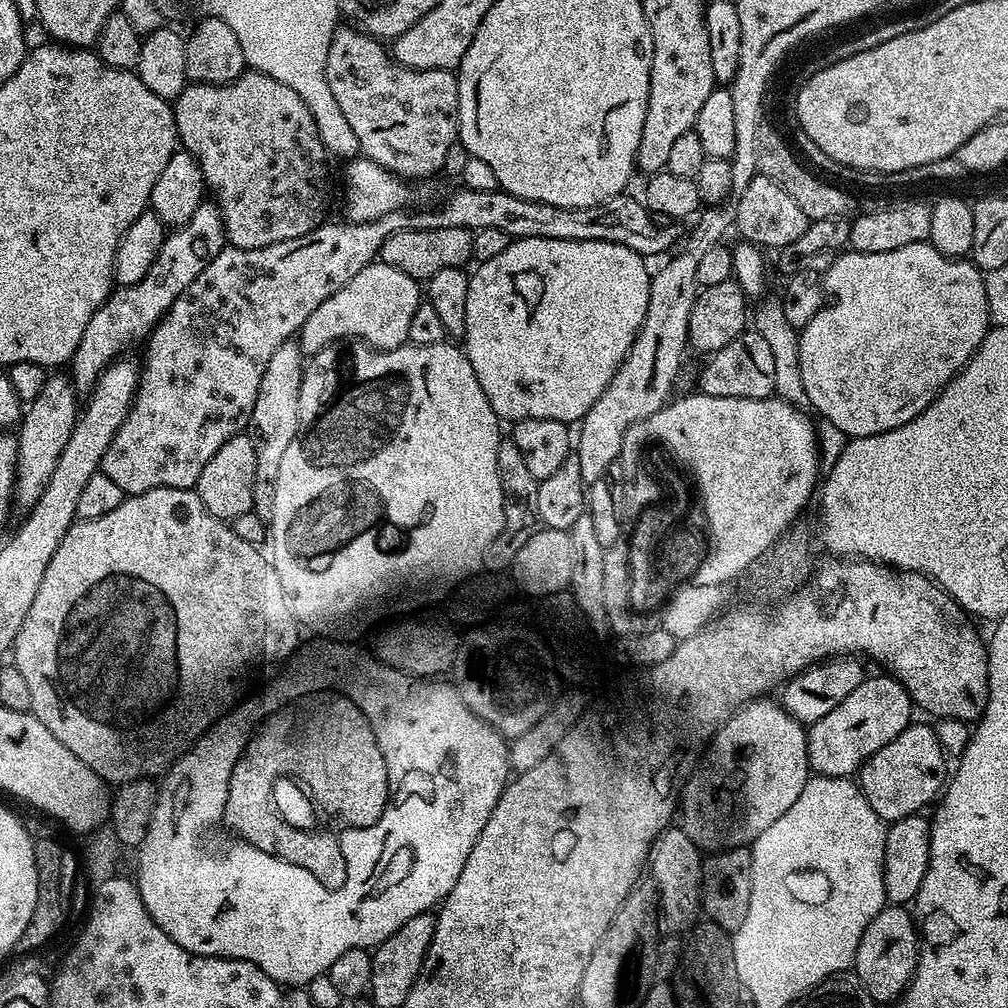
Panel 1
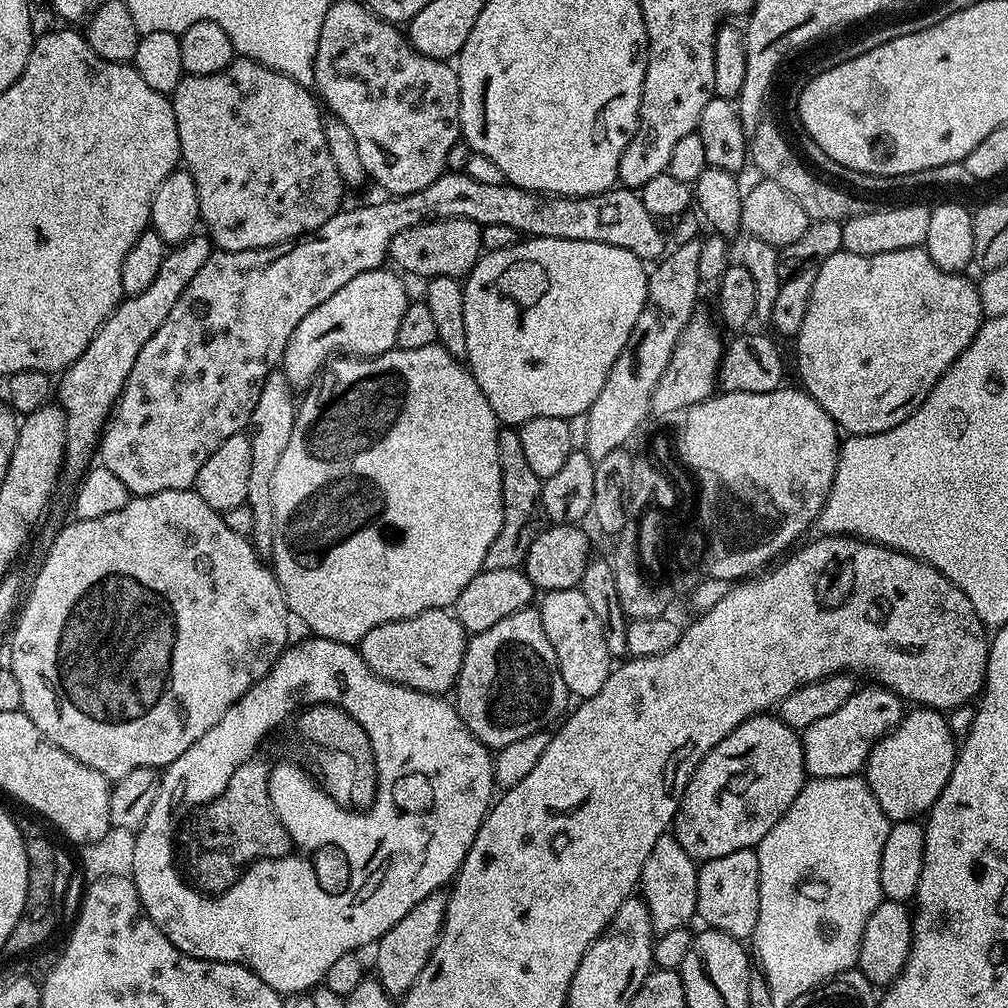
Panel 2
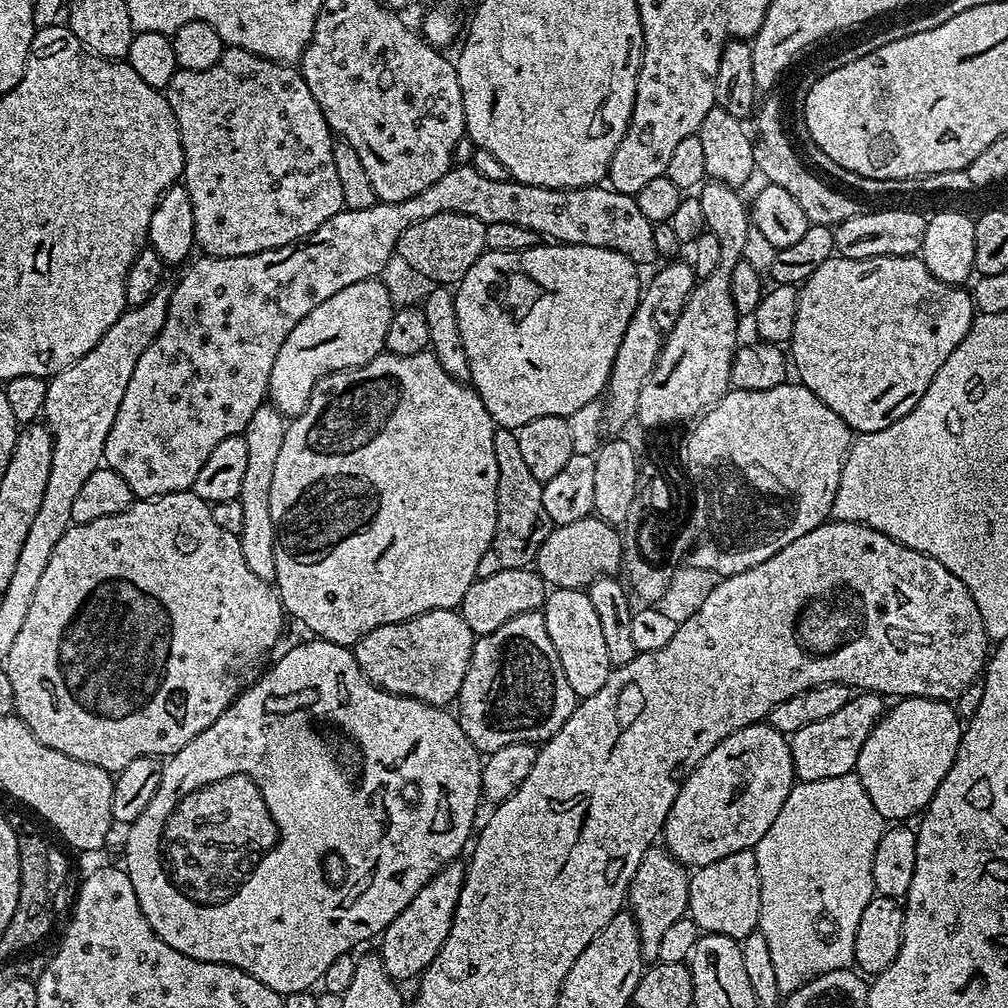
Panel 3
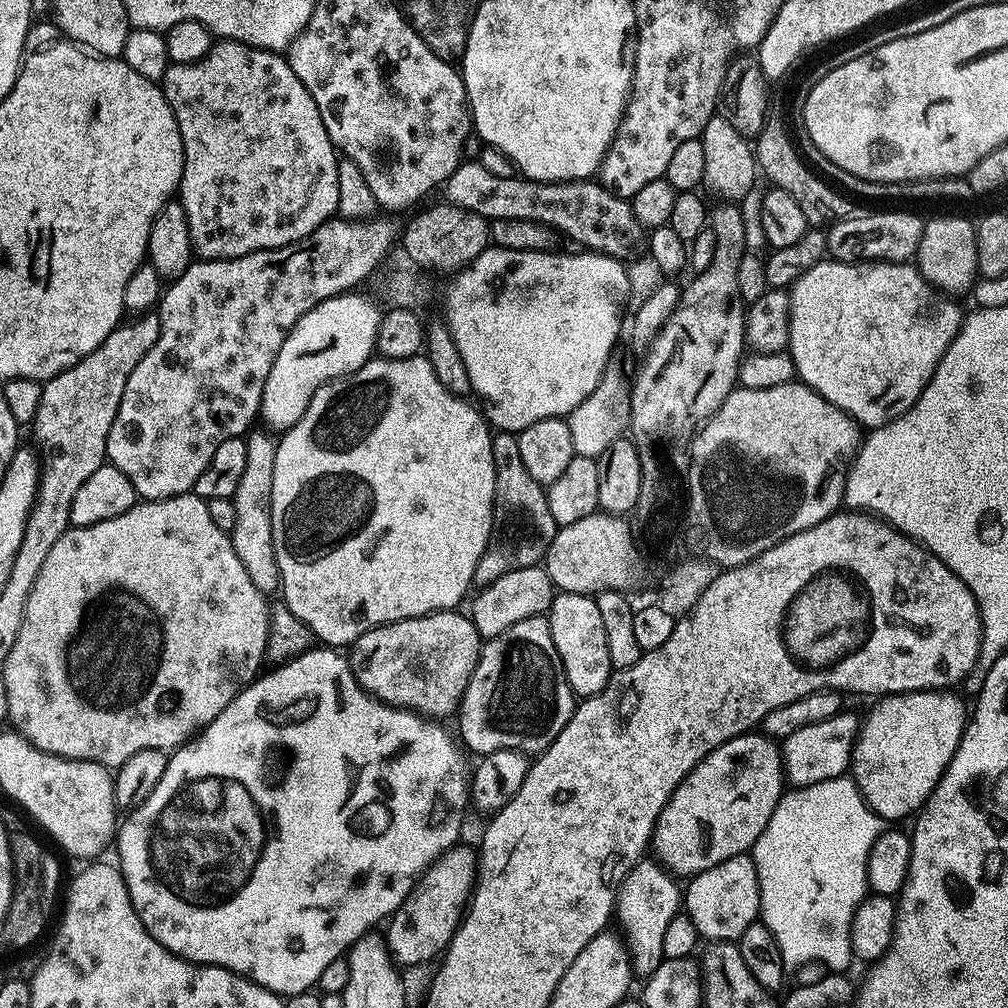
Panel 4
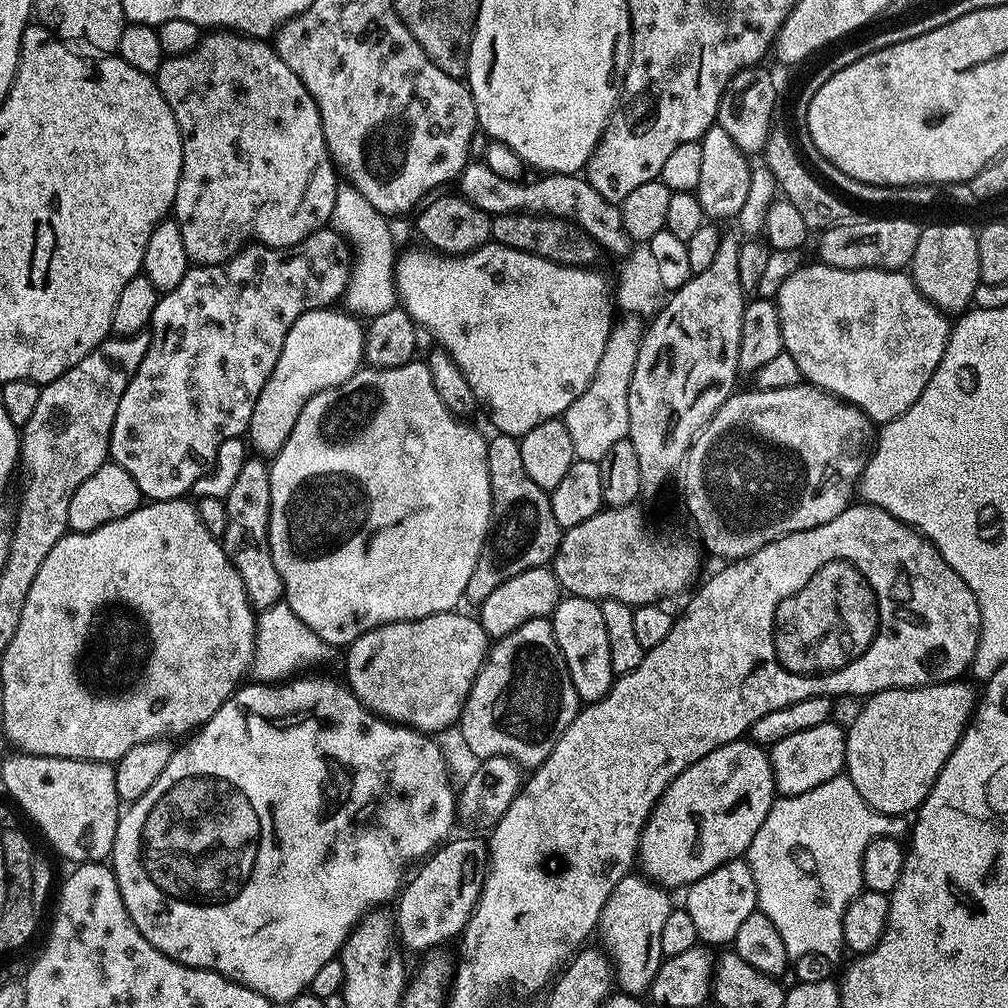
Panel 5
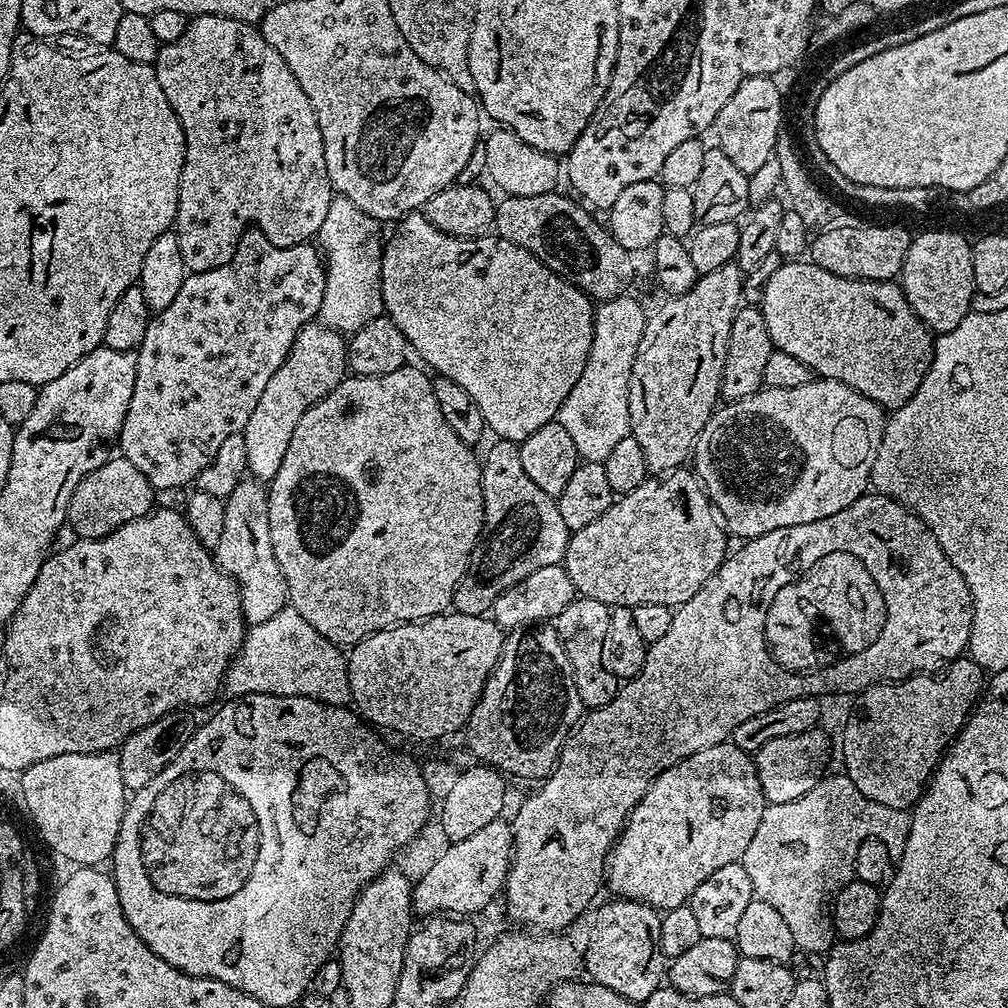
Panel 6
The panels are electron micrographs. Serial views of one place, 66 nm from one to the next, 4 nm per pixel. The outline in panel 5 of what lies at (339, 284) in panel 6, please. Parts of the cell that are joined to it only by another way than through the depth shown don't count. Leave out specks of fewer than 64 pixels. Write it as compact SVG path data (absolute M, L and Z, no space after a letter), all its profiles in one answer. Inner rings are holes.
M337 183L334 210L330 221L334 231L346 241L354 259L350 264L350 279L342 295L342 304L356 318L371 318L386 314L397 307L394 267L398 252L392 249L392 228L389 217L374 210L352 184Z

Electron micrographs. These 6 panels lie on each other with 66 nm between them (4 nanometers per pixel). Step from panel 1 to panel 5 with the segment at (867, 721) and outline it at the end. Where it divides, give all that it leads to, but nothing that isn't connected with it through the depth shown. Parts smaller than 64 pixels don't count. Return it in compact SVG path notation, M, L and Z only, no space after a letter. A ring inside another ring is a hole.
M829 722L810 726L810 730L790 734L790 738L782 738L782 742L771 745L772 778L777 793L780 796L806 794L806 790L814 790L814 786L822 786L822 782L830 782L830 778L841 775L845 771L845 735L843 727L839 728L835 722Z

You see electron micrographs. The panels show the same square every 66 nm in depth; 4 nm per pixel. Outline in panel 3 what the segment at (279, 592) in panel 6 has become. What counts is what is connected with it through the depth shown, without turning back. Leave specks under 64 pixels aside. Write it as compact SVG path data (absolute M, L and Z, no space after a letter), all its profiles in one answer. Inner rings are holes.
M265 402L258 410L254 410L254 418L250 418L248 429L242 433L250 450L239 499L242 504L242 530L239 534L242 558L246 558L246 566L250 566L250 570L258 574L258 578L269 582L276 578L276 535L274 518L270 518L270 482L274 482L274 466L278 463L278 450L282 450L285 427L285 417L279 415L271 403Z

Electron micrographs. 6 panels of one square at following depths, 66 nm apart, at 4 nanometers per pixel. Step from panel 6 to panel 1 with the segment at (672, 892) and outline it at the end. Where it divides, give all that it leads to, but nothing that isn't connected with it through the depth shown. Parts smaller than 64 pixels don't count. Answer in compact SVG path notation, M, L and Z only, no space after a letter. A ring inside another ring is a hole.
M761 698L752 700L749 704L745 704L740 711L734 713L732 717L725 722L722 727L713 736L711 744L708 745L701 761L696 765L696 771L688 778L687 784L684 785L684 791L678 805L678 816L682 821L684 832L691 840L702 850L715 854L726 848L743 848L751 845L762 834L762 830L766 830L770 826L774 826L774 822L778 822L778 818L782 818L782 814L786 814L786 810L790 810L790 806L794 806L798 802L800 795L808 785L810 779L810 755L808 753L808 744L810 741L809 733L806 731L805 725L801 723L797 717L793 716L783 703L772 701L772 698Z

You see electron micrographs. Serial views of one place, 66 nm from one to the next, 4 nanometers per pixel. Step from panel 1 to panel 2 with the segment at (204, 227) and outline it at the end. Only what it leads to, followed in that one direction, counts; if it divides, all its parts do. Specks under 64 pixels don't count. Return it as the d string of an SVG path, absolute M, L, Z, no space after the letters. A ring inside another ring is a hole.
M204 234L191 236L185 244L175 245L165 255L154 282L150 282L142 294L125 296L96 331L90 346L86 346L80 357L64 369L58 380L58 403L66 414L64 466L69 473L83 473L93 463L103 428L124 392L130 370L134 370L138 354L142 354L142 346L158 334L158 326L166 322L170 310L174 310L174 302L182 298L182 290L186 290L186 286L190 286L190 278L206 266L206 258L210 258L213 251L212 241Z

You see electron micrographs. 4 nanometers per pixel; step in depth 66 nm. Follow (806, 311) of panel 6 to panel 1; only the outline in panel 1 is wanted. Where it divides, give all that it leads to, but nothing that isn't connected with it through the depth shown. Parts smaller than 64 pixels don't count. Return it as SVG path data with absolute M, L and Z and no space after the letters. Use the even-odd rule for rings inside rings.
M931 242L898 246L898 250L886 250L885 252L844 250L836 257L838 257L837 260L829 266L828 272L826 268L822 276L827 295L831 297L830 302L825 303L824 307L818 310L818 314L814 314L814 318L810 318L810 322L806 322L806 326L799 329L799 358L802 366L802 380L808 394L807 401L824 415L823 419L827 423L838 426L838 430L842 430L845 437L855 438L882 434L922 414L922 410L926 410L926 406L934 402L936 395L954 379L956 373L964 367L964 363L976 353L978 346L986 338L990 321L986 302L986 286L984 285L985 273L981 272L971 259L942 254Z

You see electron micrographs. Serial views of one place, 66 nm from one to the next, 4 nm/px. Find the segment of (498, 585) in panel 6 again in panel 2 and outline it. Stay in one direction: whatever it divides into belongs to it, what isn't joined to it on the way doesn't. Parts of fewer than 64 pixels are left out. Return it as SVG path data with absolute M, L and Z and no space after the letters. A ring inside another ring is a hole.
M504 426L498 431L498 466L504 499L504 517L494 542L490 542L490 550L486 550L483 570L520 568L530 550L530 542L534 542L536 535L542 531L542 481L538 474L534 474L534 470L530 470L530 465L526 462L526 454L522 451L522 438L515 427Z

